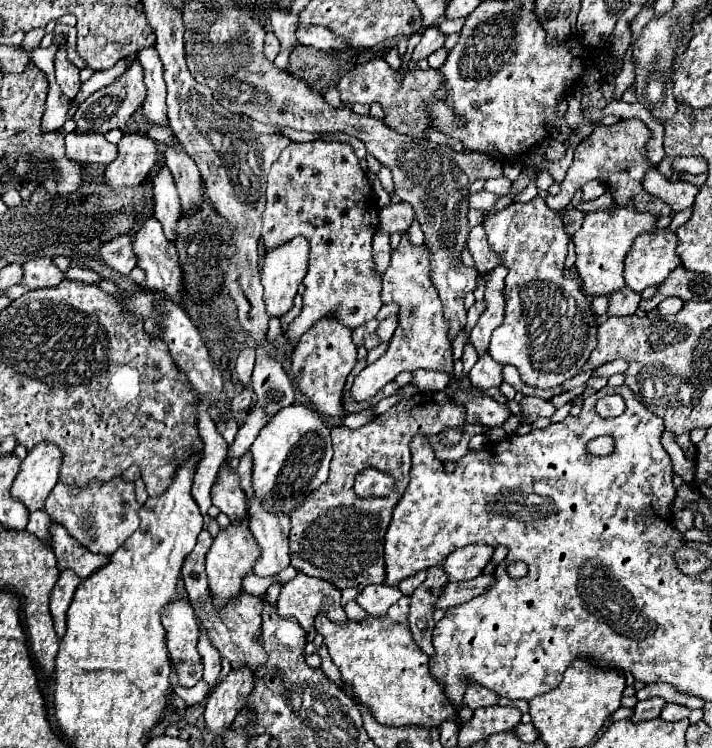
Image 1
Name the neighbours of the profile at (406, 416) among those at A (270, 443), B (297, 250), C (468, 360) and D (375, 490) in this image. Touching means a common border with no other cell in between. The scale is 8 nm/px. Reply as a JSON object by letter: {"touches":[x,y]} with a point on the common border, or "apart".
{"A":{"touches":[311,492]},"B":"apart","C":"apart","D":{"touches":[379,471]}}

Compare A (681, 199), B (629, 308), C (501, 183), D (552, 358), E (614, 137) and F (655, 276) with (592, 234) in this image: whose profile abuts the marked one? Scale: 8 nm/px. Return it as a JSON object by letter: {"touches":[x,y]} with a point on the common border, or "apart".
{"A":"apart","B":{"touches":[616,290]},"C":"apart","D":{"touches":[583,290]},"E":{"touches":[637,208]},"F":{"touches":[628,251]}}

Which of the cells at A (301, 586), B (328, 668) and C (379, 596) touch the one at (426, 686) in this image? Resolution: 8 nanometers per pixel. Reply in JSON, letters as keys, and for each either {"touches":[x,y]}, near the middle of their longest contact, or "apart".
{"A":{"touches":[328,617]},"B":{"touches":[333,662]},"C":{"touches":[376,616]}}

